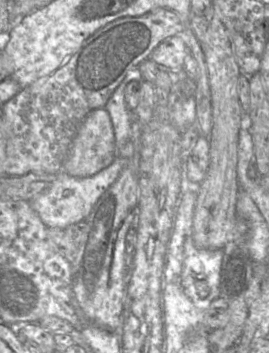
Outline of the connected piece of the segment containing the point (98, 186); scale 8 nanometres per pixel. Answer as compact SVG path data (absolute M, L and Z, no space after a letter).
M117 156L111 165L91 177L79 178L61 171L57 174L54 183L47 190L33 197L29 204L47 228L65 230L68 226L83 221L90 214L96 202L116 181L125 167L127 162Z

